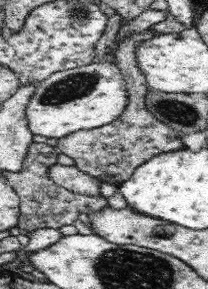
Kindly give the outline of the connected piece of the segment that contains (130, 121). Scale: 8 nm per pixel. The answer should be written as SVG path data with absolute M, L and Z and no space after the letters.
M127 35L118 42L118 49L114 52L114 60L123 73L129 98L128 106L122 115L117 120L101 125L99 128L73 132L73 134L57 139L58 151L73 158L77 168L85 171L85 174L98 178L100 182L119 185L129 180L137 166L151 160L157 154L186 147L183 145L181 136L173 128L157 120L151 112L147 111L145 94L147 94L148 86L138 67L137 55L134 54L137 46L138 43L133 40L133 35Z

